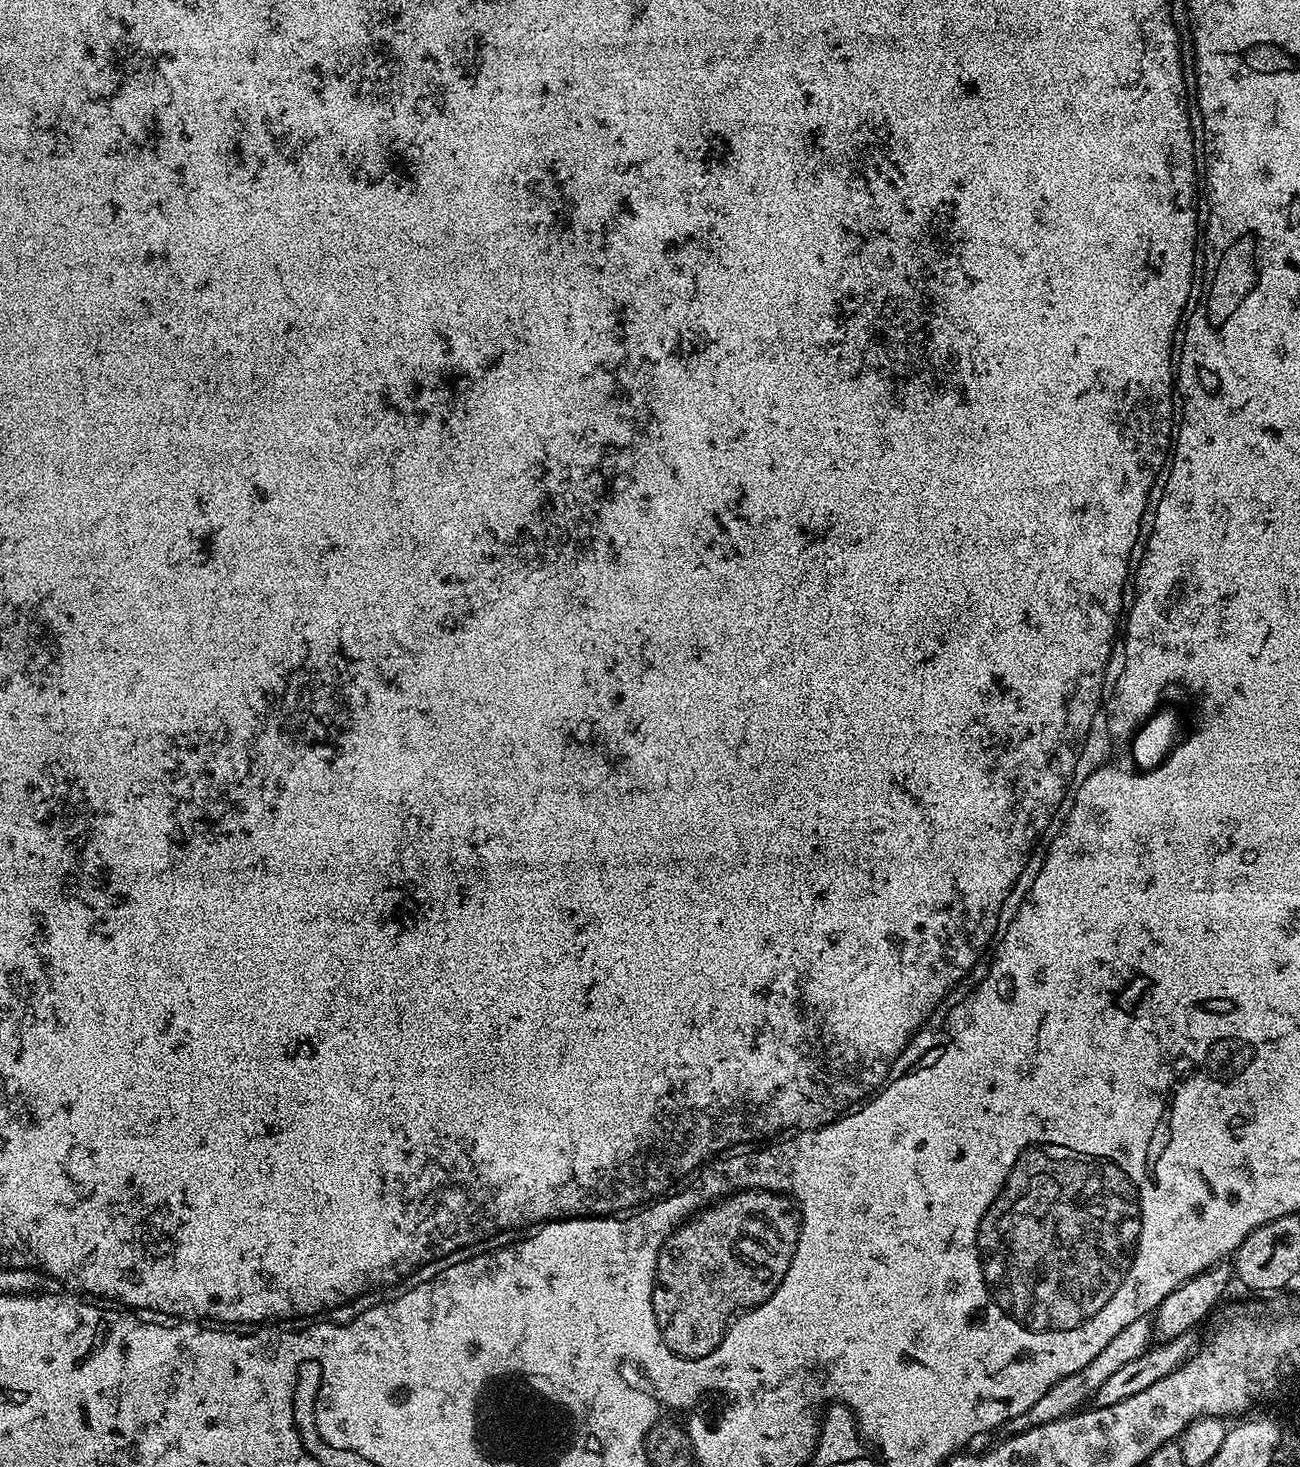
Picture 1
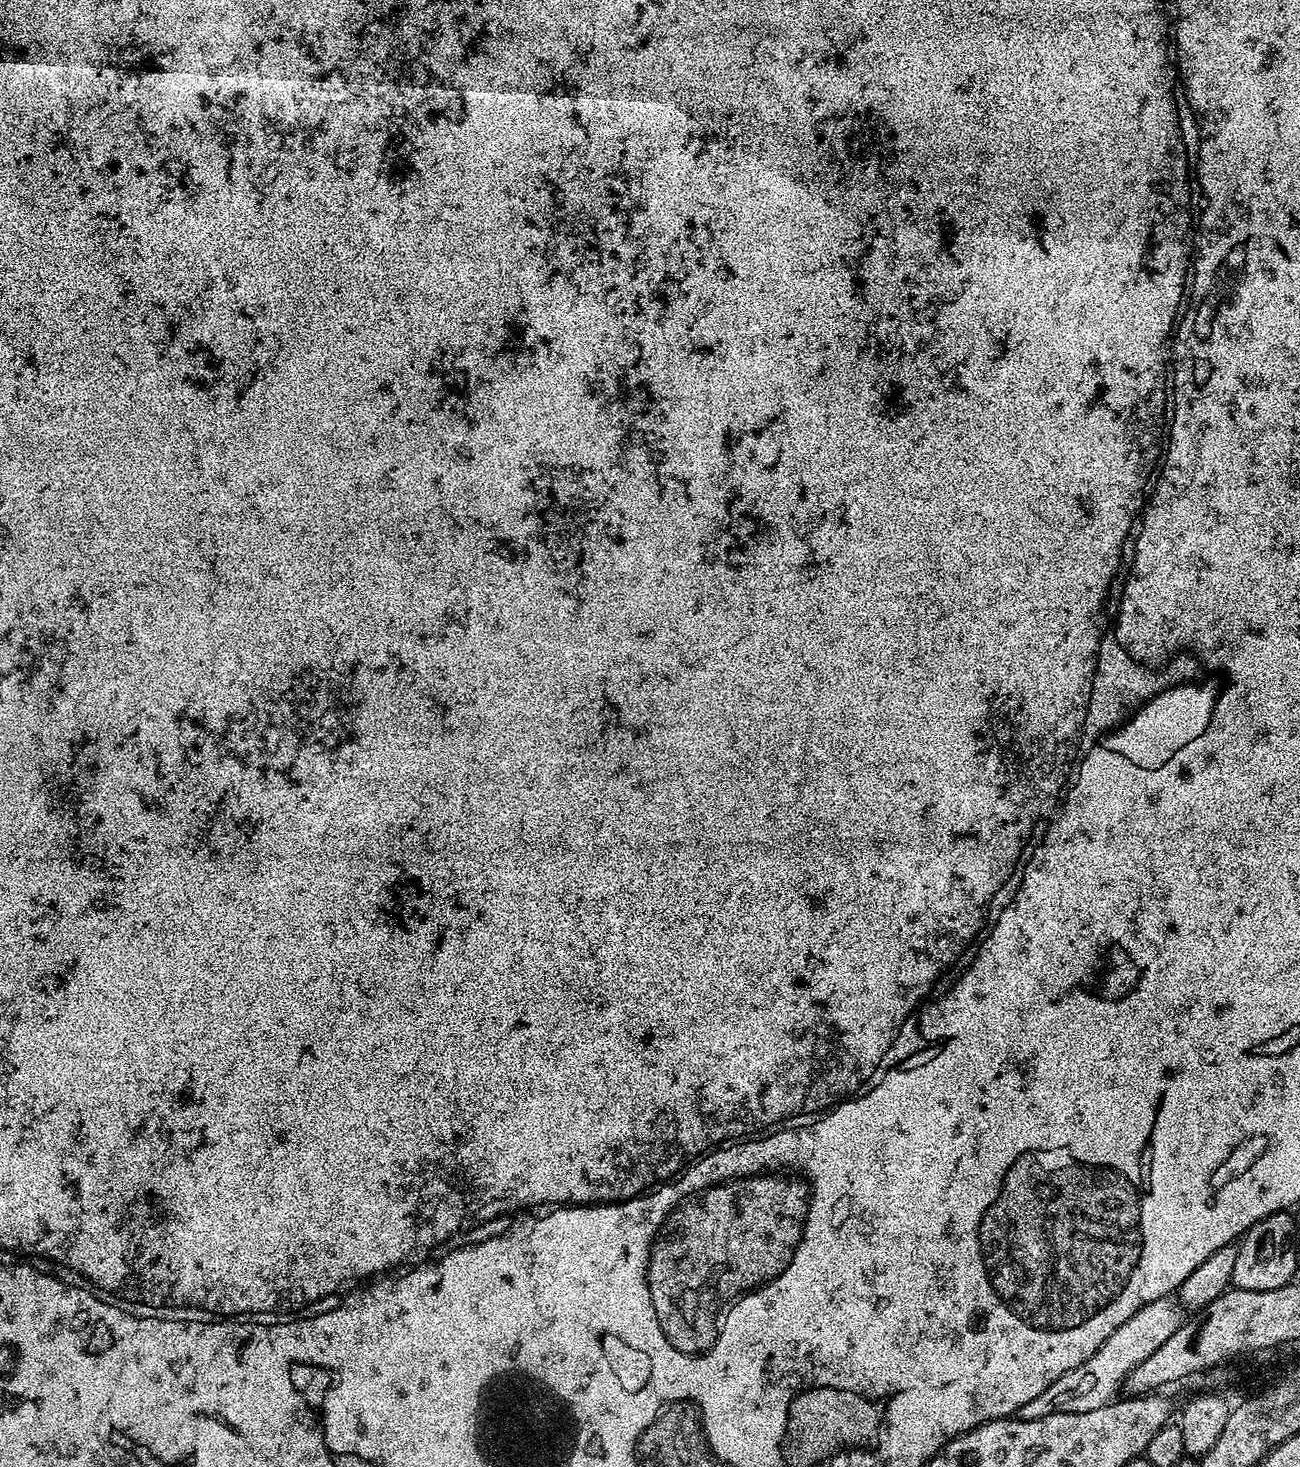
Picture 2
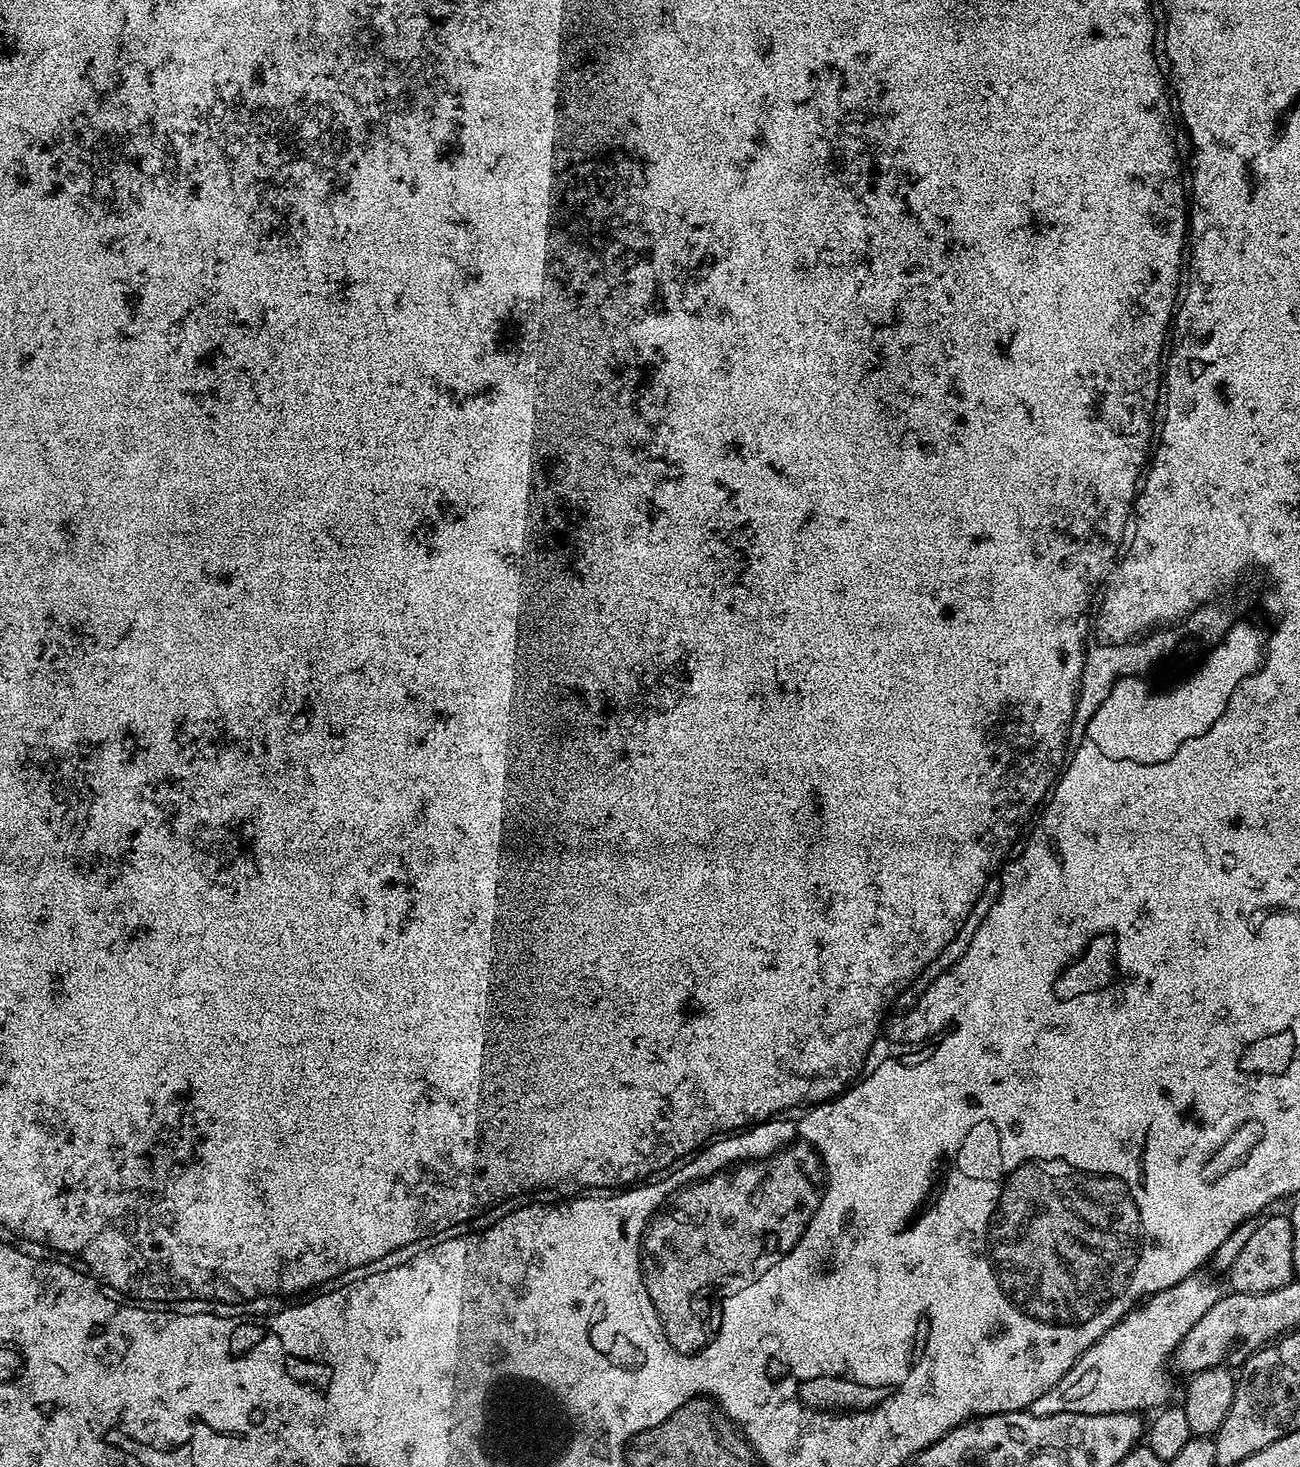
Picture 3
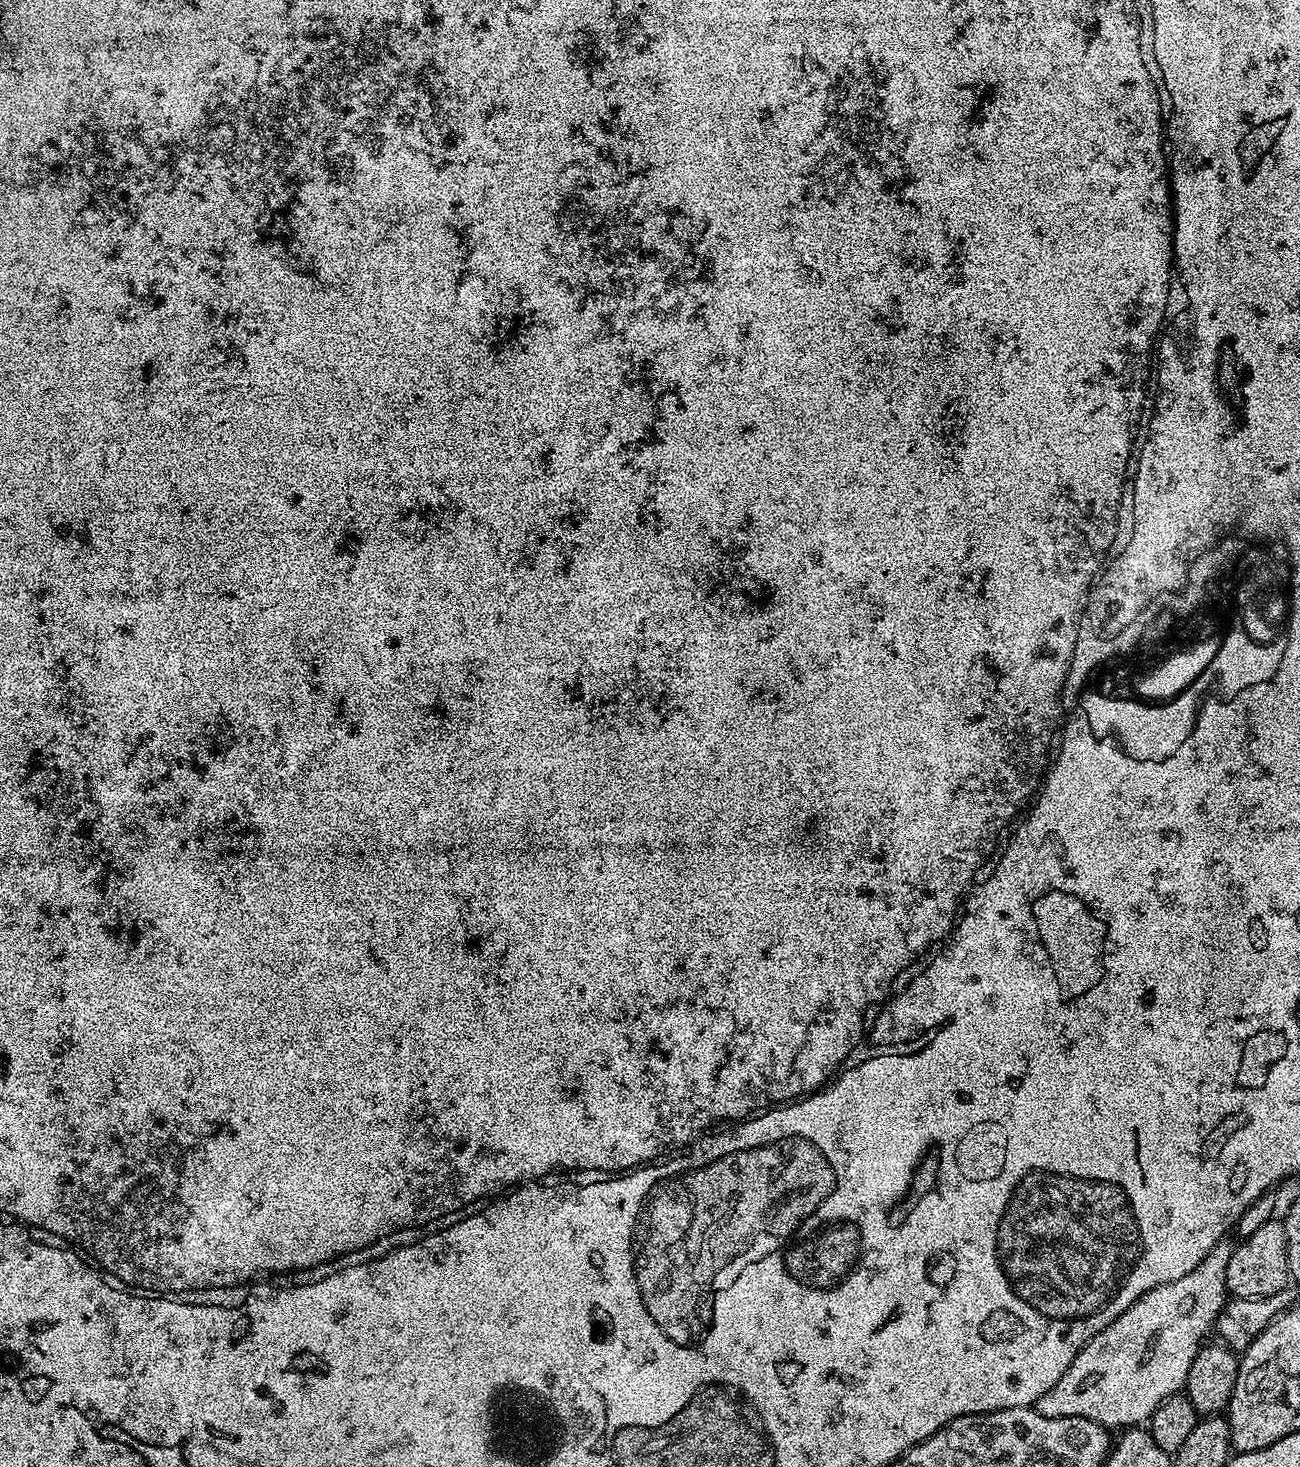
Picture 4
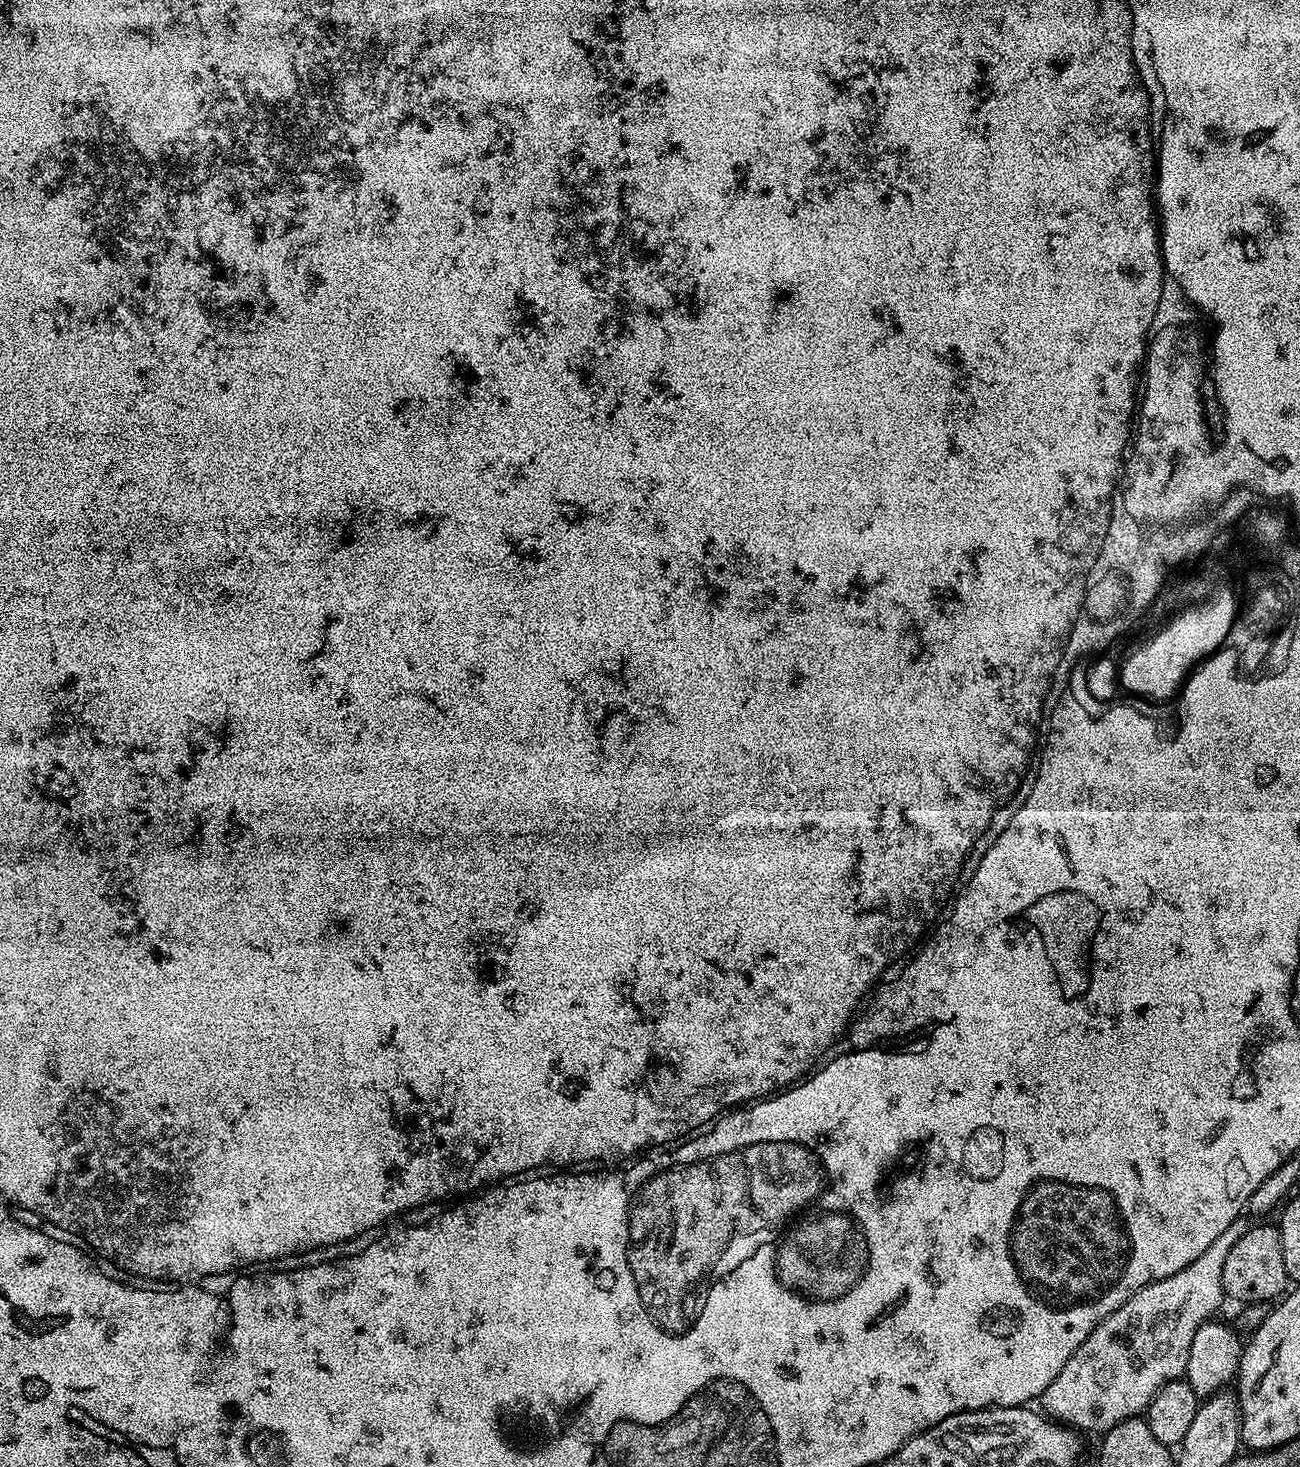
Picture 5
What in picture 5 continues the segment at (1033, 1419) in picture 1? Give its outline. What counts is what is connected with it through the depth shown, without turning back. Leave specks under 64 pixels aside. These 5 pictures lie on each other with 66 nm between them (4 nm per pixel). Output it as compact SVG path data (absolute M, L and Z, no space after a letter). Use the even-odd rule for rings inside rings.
M1240 1215L1226 1226L1225 1232L1218 1237L1214 1246L1206 1249L1202 1258L1194 1258L1186 1270L1178 1270L1165 1280L1159 1280L1139 1288L1129 1300L1122 1302L1114 1314L1110 1314L1092 1331L1090 1338L1070 1354L1070 1362L1062 1366L1058 1378L1046 1386L1046 1390L1038 1398L1039 1403L1044 1403L1043 1411L1053 1421L1061 1422L1066 1426L1084 1432L1109 1432L1118 1422L1130 1420L1147 1413L1148 1404L1160 1392L1160 1387L1171 1380L1178 1380L1184 1376L1186 1362L1190 1358L1190 1342L1194 1342L1194 1334L1198 1334L1198 1326L1217 1315L1220 1303L1225 1303L1226 1297L1222 1286L1222 1265L1230 1255L1234 1242L1246 1234L1250 1226L1247 1215Z

